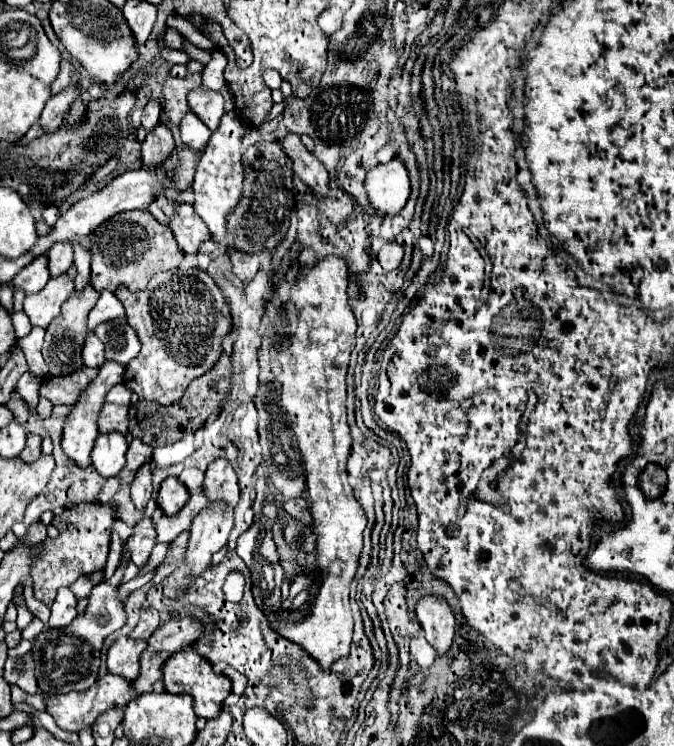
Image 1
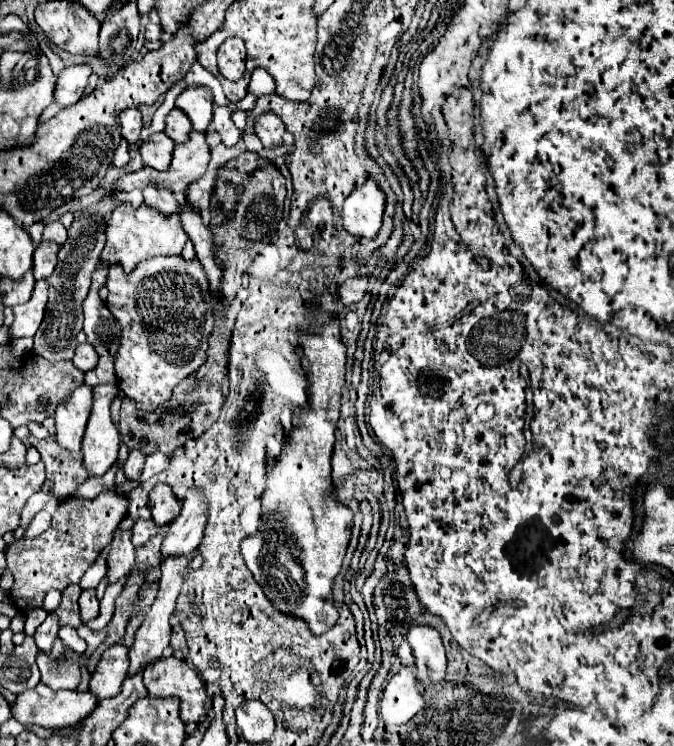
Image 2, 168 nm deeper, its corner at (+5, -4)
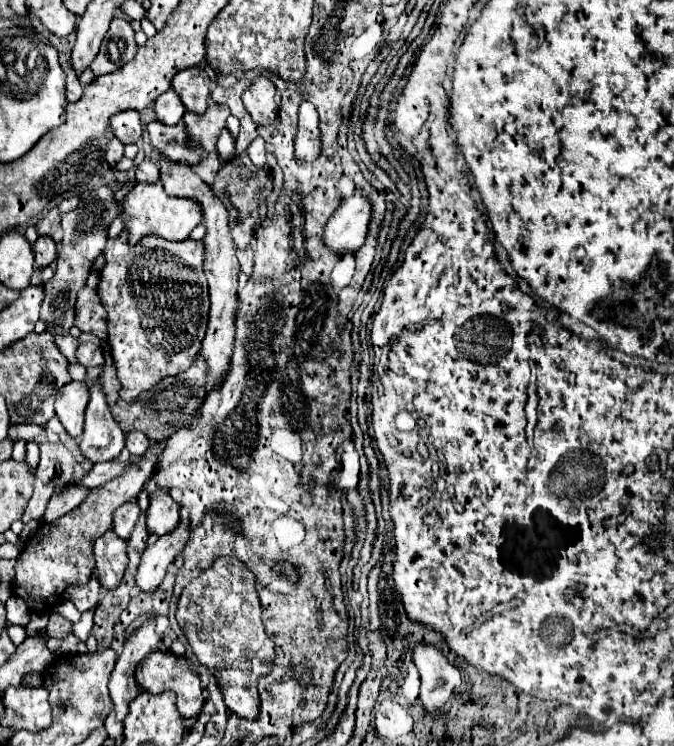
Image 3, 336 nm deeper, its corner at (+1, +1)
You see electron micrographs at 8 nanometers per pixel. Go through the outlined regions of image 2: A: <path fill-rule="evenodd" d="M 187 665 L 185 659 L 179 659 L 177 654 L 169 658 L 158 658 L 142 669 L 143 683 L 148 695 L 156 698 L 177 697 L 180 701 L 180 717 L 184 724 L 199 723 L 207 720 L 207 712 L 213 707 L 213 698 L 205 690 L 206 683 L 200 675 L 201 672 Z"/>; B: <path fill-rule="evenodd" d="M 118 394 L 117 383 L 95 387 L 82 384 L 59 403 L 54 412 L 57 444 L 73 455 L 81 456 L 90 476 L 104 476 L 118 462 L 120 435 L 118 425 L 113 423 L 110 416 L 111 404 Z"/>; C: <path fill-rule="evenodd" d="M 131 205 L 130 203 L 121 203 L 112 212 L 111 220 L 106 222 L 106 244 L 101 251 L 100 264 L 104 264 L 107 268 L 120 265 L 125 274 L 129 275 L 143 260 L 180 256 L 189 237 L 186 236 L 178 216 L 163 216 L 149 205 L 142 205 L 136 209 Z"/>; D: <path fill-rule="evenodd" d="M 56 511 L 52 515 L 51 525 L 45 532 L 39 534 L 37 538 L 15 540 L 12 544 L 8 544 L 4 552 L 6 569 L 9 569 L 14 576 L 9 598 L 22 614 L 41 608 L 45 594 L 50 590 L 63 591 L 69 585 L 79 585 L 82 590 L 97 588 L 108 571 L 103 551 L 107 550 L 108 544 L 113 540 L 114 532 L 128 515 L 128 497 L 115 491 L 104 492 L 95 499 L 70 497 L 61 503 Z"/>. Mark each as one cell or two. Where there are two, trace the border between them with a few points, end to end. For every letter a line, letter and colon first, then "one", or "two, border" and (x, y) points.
A: one
B: two, border (93, 387), (92, 406), (81, 441), (81, 455)
C: one
D: two, border (102, 554), (87, 568), (78, 581), (79, 584)

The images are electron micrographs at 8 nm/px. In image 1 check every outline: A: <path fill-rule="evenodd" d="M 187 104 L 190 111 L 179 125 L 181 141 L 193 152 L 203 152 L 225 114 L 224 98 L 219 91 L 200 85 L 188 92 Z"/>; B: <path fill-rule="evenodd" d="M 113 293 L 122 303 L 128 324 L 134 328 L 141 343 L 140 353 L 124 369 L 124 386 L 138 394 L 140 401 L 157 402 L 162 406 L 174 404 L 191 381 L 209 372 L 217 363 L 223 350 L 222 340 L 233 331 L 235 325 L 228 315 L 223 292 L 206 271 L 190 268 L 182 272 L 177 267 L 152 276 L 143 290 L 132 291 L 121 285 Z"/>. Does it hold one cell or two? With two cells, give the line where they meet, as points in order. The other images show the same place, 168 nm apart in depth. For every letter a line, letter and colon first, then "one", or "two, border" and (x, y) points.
A: two, border (190, 111), (201, 121), (211, 132)
B: one

